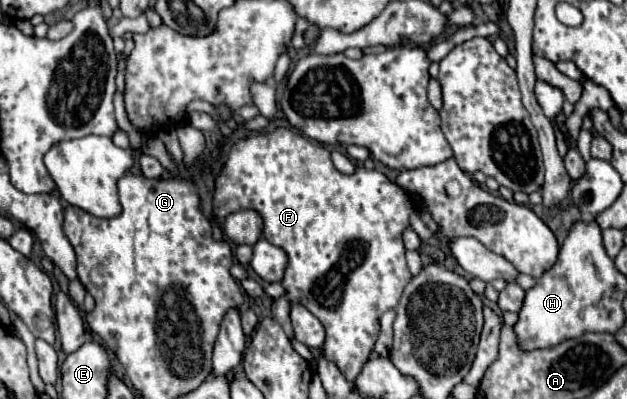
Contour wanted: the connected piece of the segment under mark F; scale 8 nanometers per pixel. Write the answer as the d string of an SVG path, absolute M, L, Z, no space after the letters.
M277 128L273 132L261 132L261 134L251 134L249 138L243 138L239 140L231 152L229 152L229 158L227 158L227 164L221 172L221 176L217 178L217 184L215 184L215 198L213 198L213 208L215 208L215 216L217 218L225 218L227 214L231 212L237 212L237 210L243 210L243 208L251 208L251 210L257 210L261 216L263 216L263 222L265 222L265 228L263 228L263 236L283 248L287 254L289 254L289 266L285 270L285 278L283 278L283 288L287 290L287 294L283 298L279 298L277 302L273 302L273 316L277 318L277 322L285 328L285 332L289 336L293 336L293 328L289 324L289 306L291 302L301 302L309 308L309 312L313 316L319 318L319 322L325 326L325 344L323 344L323 358L327 358L329 362L333 362L341 374L345 376L347 382L353 382L357 378L357 374L361 372L363 364L369 360L369 354L373 352L373 346L377 342L377 336L379 336L379 318L383 312L387 310L393 310L397 304L399 304L399 298L403 294L403 288L407 286L407 282L411 280L411 272L407 268L407 262L405 262L405 246L403 246L403 240L401 240L401 232L405 228L409 228L409 216L415 212L413 208L413 202L409 200L409 196L395 184L391 182L387 176L383 176L381 172L375 172L375 170L365 170L363 166L357 166L355 174L351 176L345 176L341 174L333 162L331 162L331 154L325 146L317 144L317 142L311 142L309 138L301 136L301 134L295 134L291 132L289 128Z

